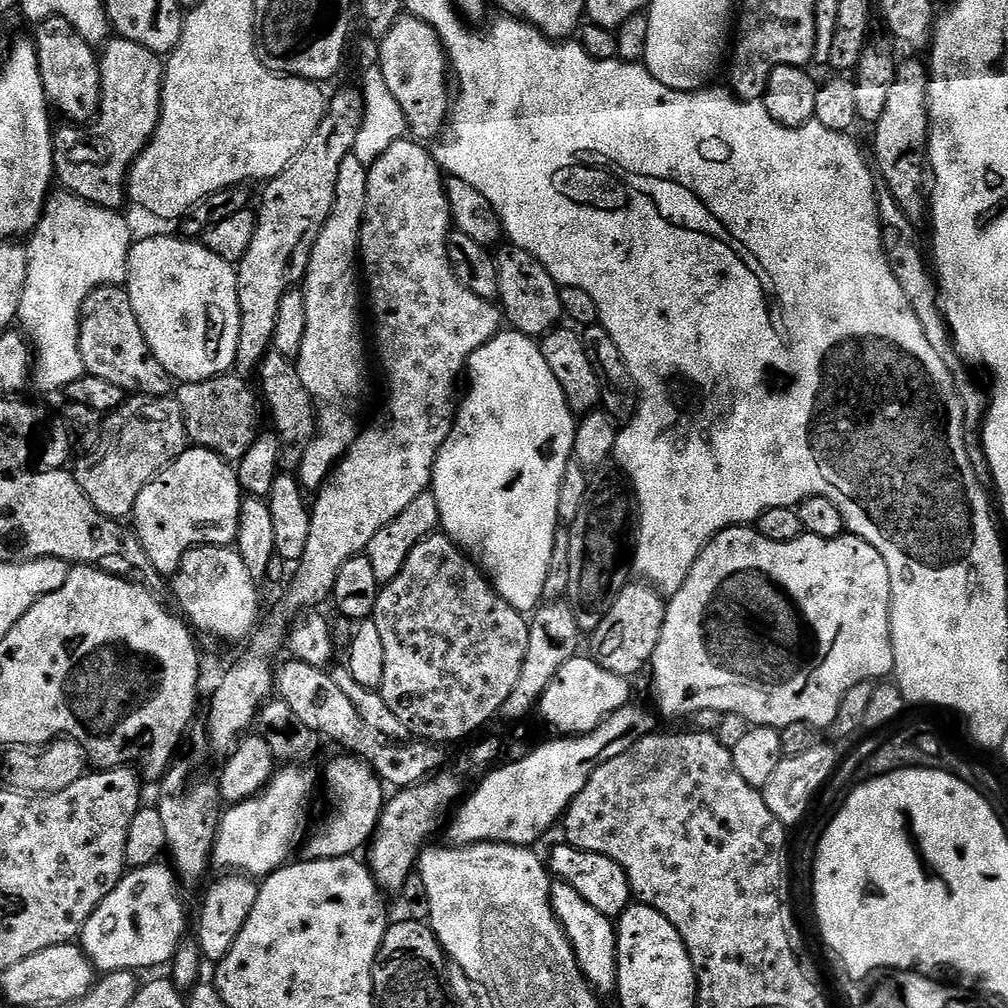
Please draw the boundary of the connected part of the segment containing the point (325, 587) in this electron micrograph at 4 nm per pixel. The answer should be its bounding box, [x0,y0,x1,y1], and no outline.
[284,139,502,618]

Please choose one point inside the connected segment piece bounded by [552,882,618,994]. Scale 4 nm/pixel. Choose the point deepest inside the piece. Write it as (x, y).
(592, 935)

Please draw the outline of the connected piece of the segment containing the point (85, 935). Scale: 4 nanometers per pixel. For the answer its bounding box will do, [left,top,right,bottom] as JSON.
[78,863,188,973]

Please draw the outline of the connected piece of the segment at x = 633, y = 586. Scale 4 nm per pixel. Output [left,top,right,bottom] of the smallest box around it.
[590,582,666,678]

